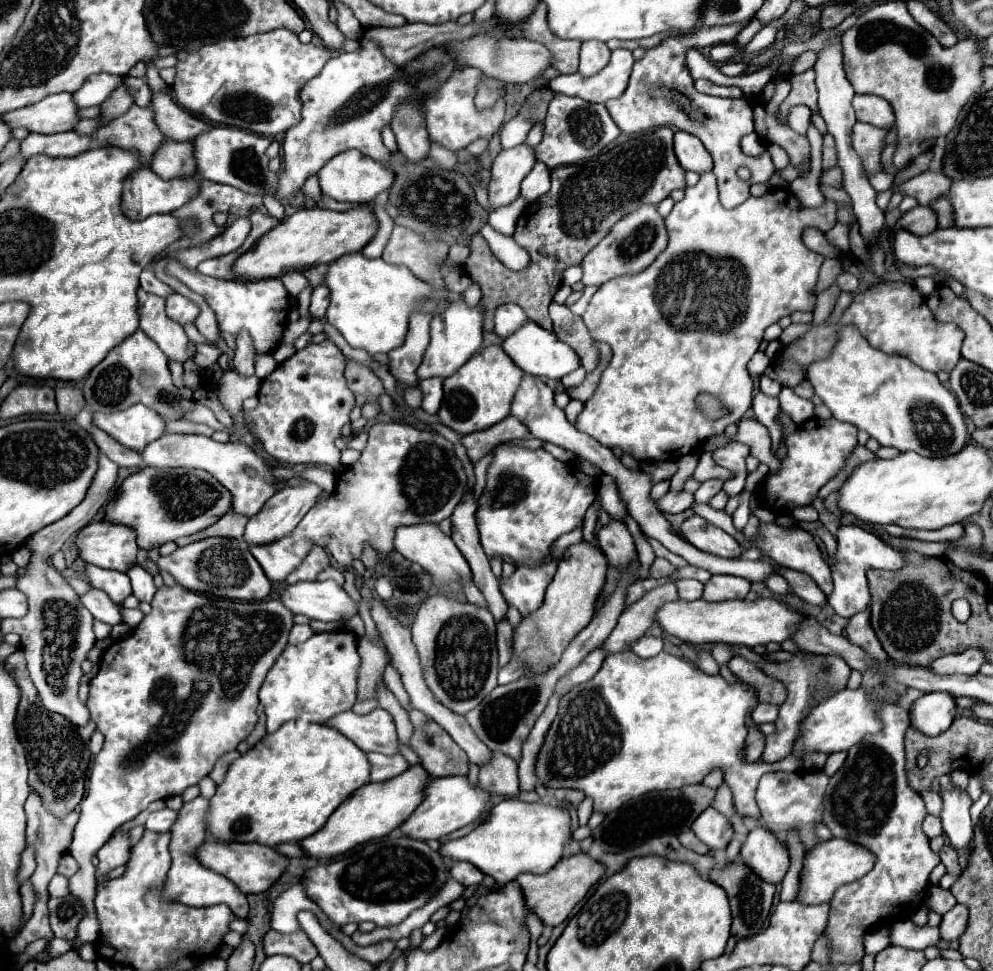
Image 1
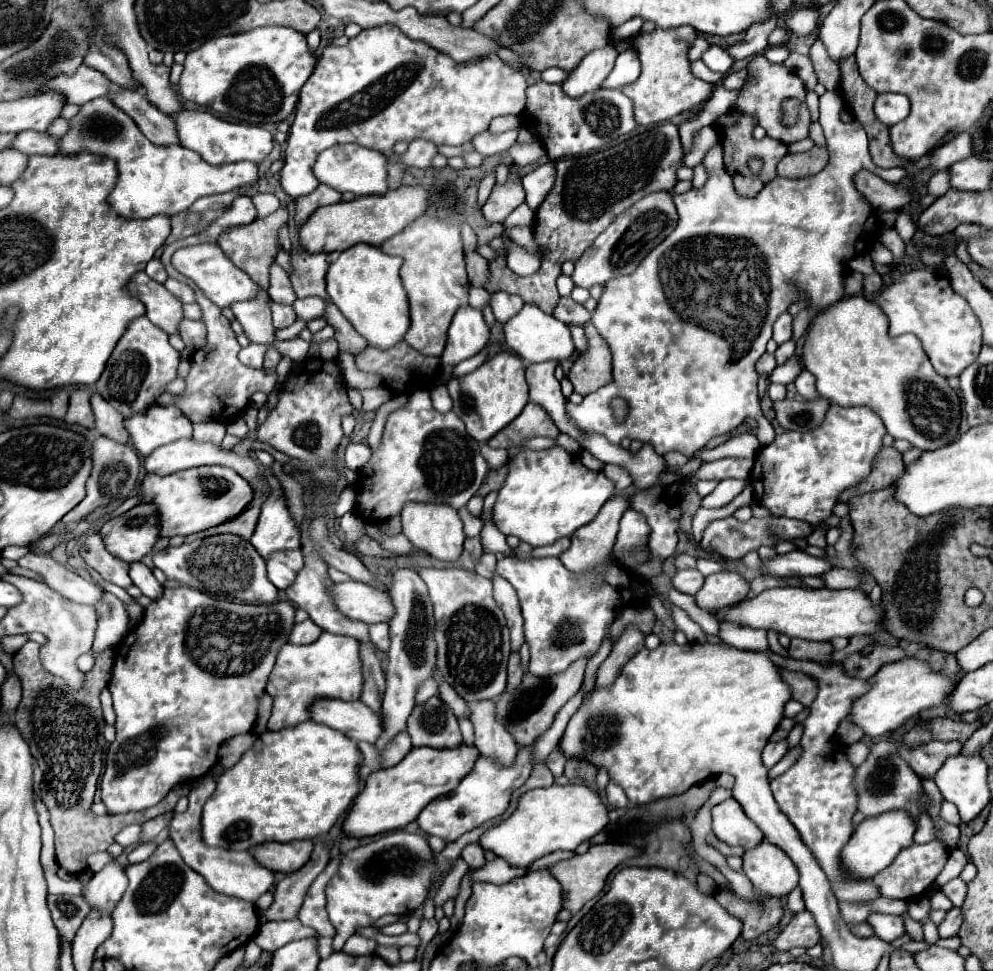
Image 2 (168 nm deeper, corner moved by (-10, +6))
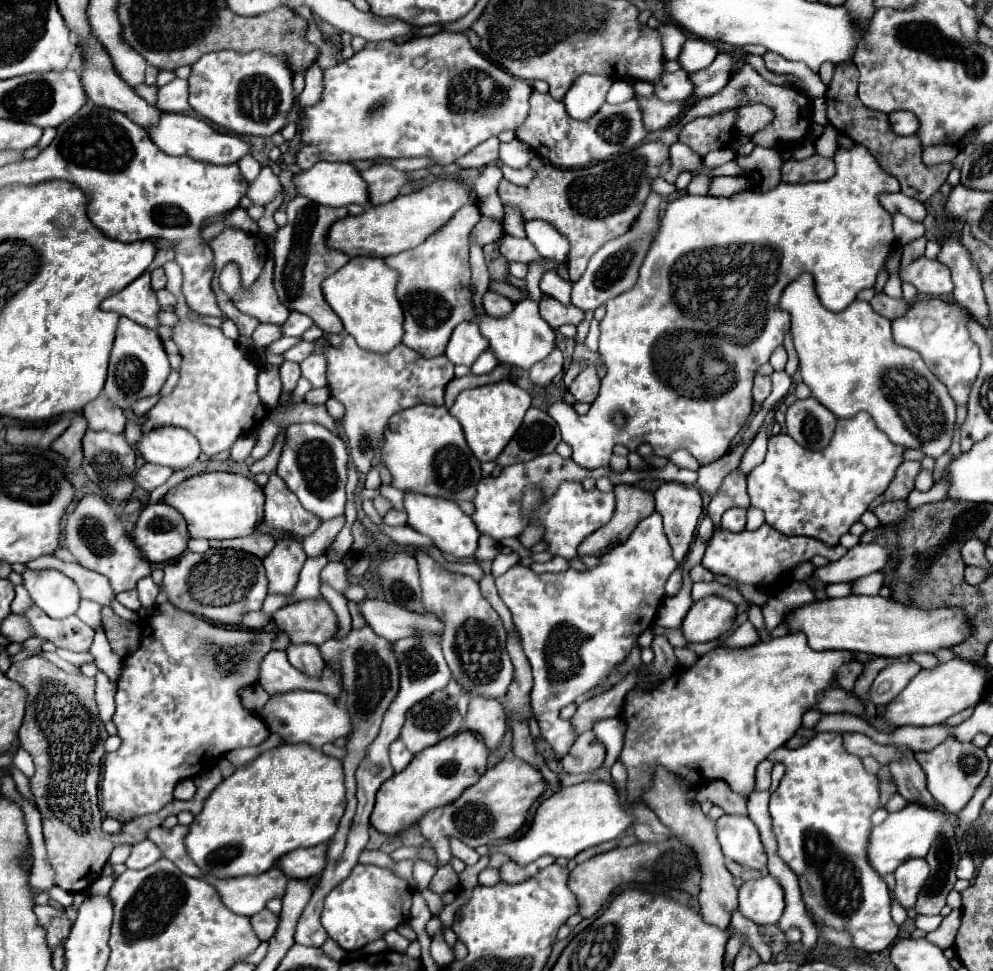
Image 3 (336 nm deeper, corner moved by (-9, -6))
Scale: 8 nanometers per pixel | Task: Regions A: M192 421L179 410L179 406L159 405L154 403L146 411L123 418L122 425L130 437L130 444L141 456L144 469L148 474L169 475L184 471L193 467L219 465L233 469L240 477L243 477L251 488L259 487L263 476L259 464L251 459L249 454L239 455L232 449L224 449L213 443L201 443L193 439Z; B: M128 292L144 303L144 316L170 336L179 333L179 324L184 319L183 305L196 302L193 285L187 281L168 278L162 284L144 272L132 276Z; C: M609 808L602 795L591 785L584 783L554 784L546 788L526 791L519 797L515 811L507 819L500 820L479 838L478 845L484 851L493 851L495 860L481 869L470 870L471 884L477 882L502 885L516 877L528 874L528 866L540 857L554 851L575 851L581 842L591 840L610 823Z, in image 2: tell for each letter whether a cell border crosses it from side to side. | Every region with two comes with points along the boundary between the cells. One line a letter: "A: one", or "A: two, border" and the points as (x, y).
A: two, border (191, 437), (177, 438), (174, 441), (157, 446), (142, 459)
B: two, border (165, 284), (164, 286), (184, 303)
C: two, border (496, 857), (499, 856), (512, 866), (526, 868)

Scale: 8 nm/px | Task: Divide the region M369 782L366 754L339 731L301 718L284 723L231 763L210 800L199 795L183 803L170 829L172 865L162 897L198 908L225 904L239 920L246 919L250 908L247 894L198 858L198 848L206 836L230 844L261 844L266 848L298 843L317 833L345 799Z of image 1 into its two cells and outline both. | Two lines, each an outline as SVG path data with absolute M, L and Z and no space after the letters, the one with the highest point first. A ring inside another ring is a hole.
M298 718L284 723L274 733L264 735L254 747L231 763L223 781L216 785L217 792L209 800L202 824L206 836L230 844L261 844L275 848L282 843L298 843L317 833L345 799L369 782L370 763L362 749L336 729Z
M195 797L195 799L184 802L183 807L178 812L176 821L171 826L171 840L169 851L172 855L172 865L168 872L167 881L164 883L164 895L166 901L178 901L191 907L209 907L211 905L225 904L233 910L236 917L240 920L246 919L249 913L249 902L247 894L239 890L227 877L220 873L212 871L206 867L198 858L198 848L205 843L206 831L202 824L202 818L205 816L209 807L209 799Z

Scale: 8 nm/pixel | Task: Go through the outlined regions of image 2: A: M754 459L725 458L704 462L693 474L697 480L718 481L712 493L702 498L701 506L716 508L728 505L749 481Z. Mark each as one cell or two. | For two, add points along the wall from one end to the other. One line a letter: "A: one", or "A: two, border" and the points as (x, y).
A: two, border (747, 481), (730, 477), (723, 478), (718, 482)

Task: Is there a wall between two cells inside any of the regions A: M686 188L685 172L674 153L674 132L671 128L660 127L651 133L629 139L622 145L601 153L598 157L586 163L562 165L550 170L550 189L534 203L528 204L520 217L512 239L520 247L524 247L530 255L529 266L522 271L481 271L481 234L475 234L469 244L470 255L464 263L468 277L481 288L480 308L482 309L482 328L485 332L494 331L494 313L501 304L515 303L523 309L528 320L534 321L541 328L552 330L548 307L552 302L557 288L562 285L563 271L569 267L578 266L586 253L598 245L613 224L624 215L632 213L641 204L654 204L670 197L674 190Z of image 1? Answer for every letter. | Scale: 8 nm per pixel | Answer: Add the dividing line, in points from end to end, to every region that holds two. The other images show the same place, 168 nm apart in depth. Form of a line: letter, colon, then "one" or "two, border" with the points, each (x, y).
A: one

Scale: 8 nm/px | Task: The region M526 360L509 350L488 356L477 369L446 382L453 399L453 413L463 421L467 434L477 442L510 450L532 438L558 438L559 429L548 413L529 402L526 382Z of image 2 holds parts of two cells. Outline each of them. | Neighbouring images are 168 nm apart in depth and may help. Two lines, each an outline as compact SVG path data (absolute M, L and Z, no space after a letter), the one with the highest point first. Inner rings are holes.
M509 350L488 356L477 369L446 382L453 399L453 413L463 421L470 438L484 444L514 421L529 402L526 360Z
M528 402L520 415L493 435L487 445L494 449L510 450L514 445L532 438L558 438L559 429L552 422L548 413L536 403Z

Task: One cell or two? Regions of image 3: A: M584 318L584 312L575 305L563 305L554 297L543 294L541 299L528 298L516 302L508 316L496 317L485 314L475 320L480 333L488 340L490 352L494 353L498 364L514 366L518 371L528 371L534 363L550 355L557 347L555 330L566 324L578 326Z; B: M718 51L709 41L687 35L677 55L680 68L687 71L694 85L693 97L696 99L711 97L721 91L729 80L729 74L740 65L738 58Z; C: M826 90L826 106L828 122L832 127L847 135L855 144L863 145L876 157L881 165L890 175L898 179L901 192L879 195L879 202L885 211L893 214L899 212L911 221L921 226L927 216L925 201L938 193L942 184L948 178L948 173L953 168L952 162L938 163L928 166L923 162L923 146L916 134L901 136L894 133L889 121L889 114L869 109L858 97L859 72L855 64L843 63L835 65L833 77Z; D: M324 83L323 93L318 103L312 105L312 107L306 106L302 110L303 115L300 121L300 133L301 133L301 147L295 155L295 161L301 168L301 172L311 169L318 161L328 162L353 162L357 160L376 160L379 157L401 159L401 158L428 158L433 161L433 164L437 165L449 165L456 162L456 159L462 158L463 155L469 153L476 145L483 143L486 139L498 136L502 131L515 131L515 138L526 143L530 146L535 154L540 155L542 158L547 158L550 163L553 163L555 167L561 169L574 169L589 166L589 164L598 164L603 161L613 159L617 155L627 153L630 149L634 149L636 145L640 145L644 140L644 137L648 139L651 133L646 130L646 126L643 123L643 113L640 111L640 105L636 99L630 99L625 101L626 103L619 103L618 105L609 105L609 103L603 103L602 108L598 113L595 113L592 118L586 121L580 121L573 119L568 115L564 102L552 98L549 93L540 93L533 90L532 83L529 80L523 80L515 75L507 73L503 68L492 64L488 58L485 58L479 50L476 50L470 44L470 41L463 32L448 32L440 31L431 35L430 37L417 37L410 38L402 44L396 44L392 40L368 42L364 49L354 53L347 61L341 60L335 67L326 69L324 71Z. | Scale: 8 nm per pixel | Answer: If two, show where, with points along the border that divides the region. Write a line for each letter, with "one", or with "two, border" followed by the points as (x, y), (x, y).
A: two, border (540, 299), (538, 301), (539, 314), (554, 330)
B: two, border (719, 54), (704, 69), (688, 73)
C: two, border (900, 192), (912, 198), (923, 203)
D: two, border (533, 90), (528, 99), (527, 115), (515, 130)

